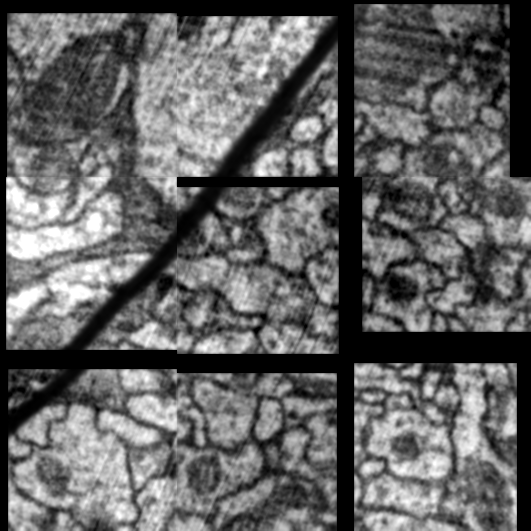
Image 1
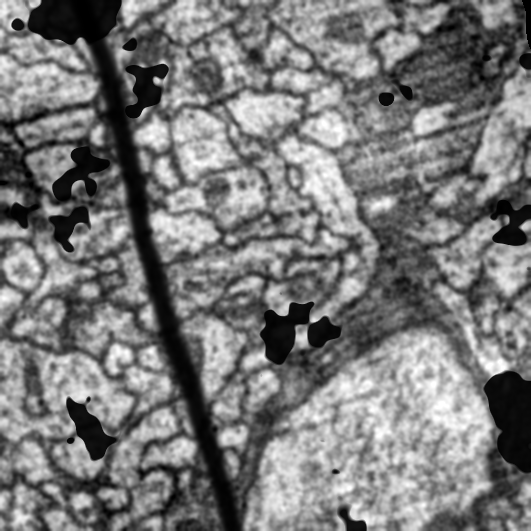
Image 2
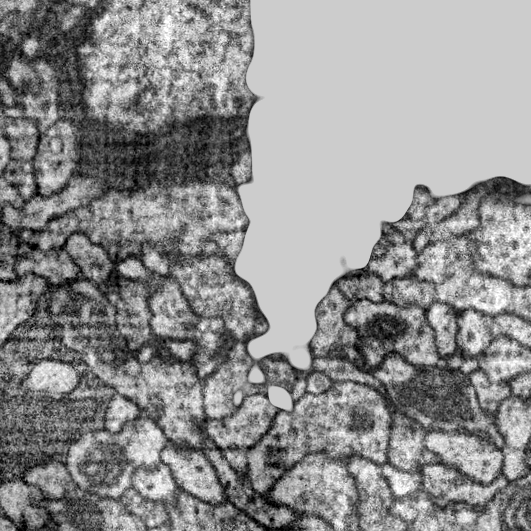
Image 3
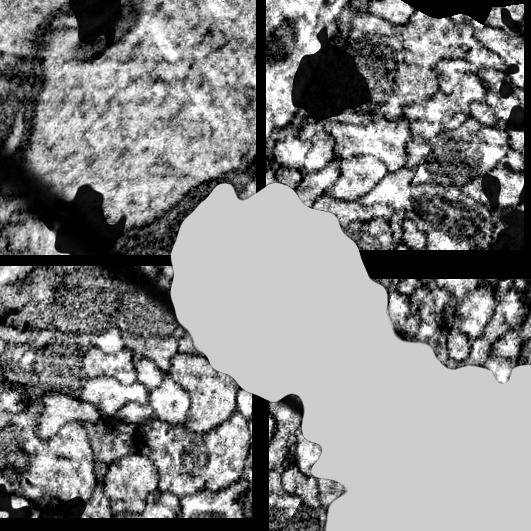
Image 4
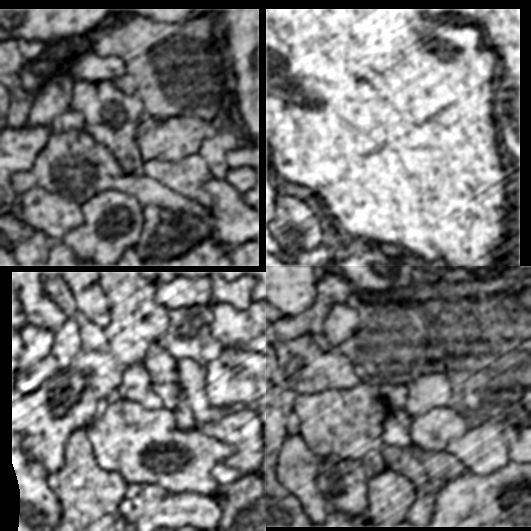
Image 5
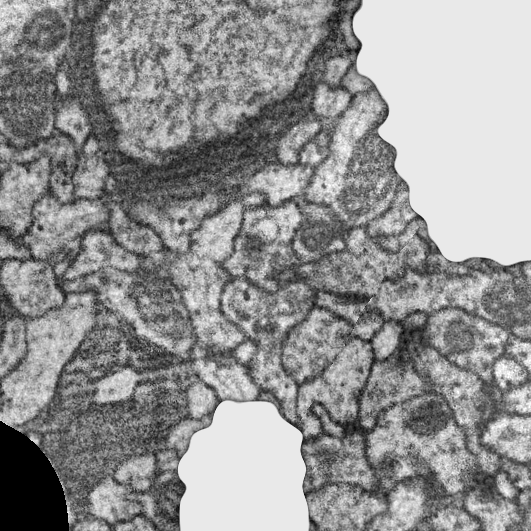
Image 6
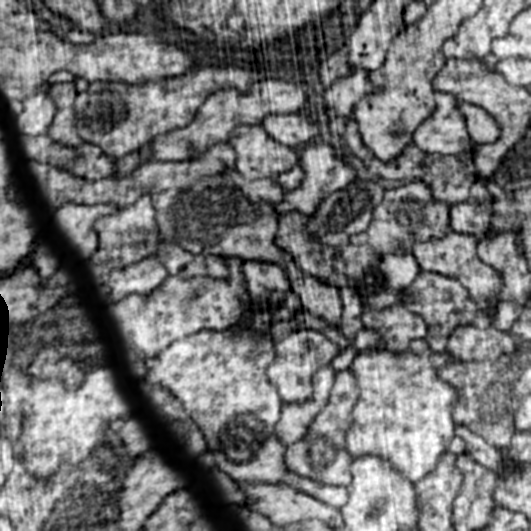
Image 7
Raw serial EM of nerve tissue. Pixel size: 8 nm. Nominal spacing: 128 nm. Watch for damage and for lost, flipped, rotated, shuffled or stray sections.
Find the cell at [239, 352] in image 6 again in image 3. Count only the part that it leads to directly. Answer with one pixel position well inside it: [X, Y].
[183, 350]

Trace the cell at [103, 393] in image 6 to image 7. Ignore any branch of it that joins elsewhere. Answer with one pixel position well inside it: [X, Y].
[181, 308]

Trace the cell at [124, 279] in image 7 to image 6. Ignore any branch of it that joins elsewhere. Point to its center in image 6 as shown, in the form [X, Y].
[199, 275]

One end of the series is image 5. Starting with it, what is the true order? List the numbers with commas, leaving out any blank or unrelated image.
5, 4, 1, 2, 6, 3, 7

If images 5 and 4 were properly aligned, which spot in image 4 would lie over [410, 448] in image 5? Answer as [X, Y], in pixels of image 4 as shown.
[119, 421]

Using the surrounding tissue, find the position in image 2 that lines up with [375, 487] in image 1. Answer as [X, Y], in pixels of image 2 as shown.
[99, 112]

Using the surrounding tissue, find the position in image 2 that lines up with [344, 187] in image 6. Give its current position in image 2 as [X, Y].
[201, 363]

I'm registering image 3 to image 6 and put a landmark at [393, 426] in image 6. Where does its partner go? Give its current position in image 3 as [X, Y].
[282, 492]

